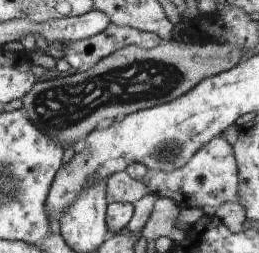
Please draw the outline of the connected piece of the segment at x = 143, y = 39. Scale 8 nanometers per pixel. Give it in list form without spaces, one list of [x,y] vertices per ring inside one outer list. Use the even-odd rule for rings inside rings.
[[[109,24],[101,33],[88,39],[69,42],[65,59],[78,72],[87,71],[98,61],[111,55],[114,51],[127,46],[137,46],[143,49],[157,47],[163,40],[153,33]]]

